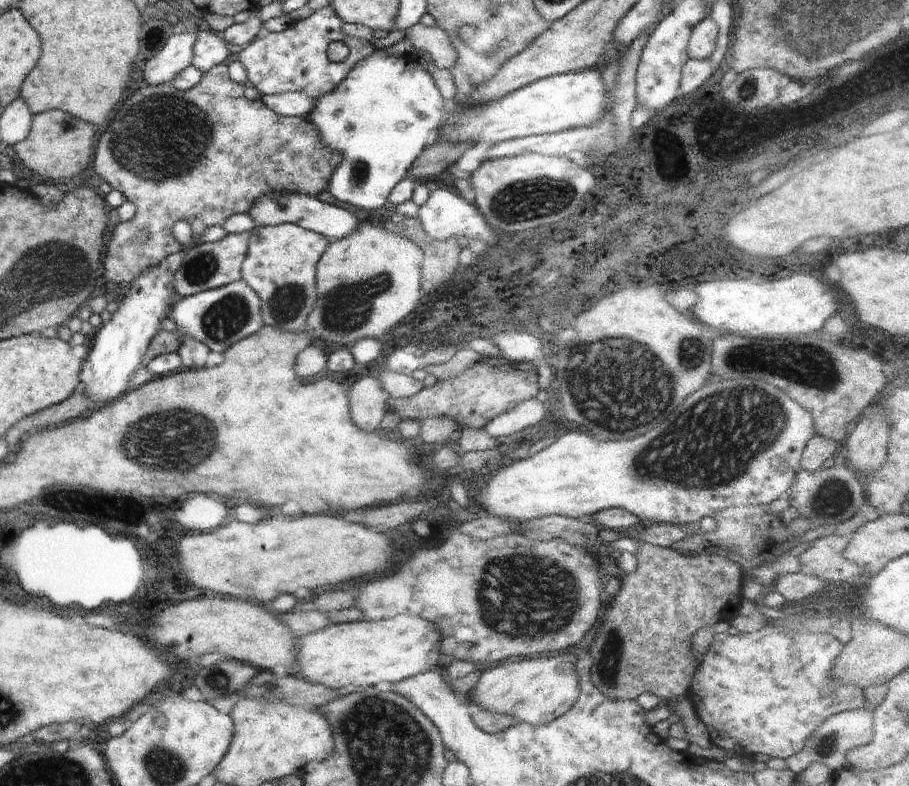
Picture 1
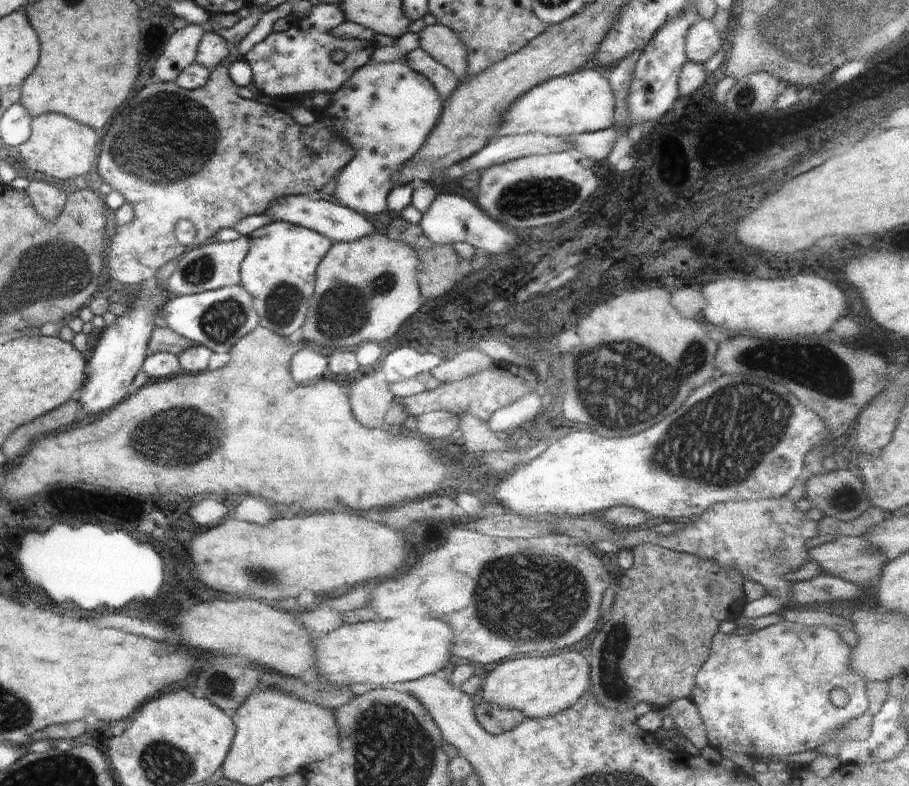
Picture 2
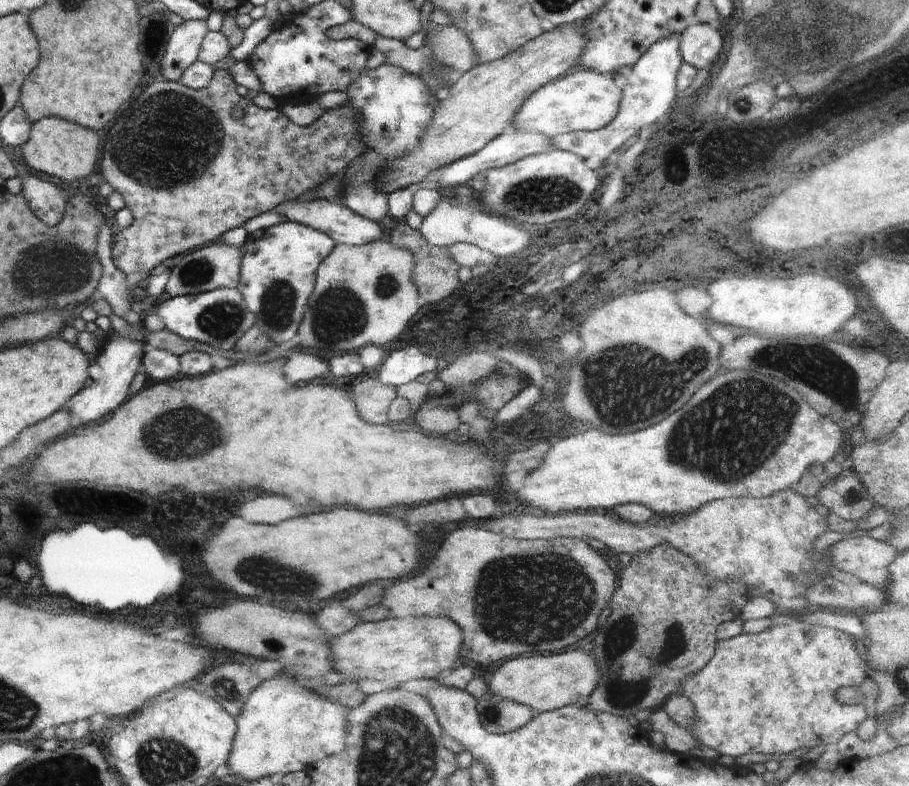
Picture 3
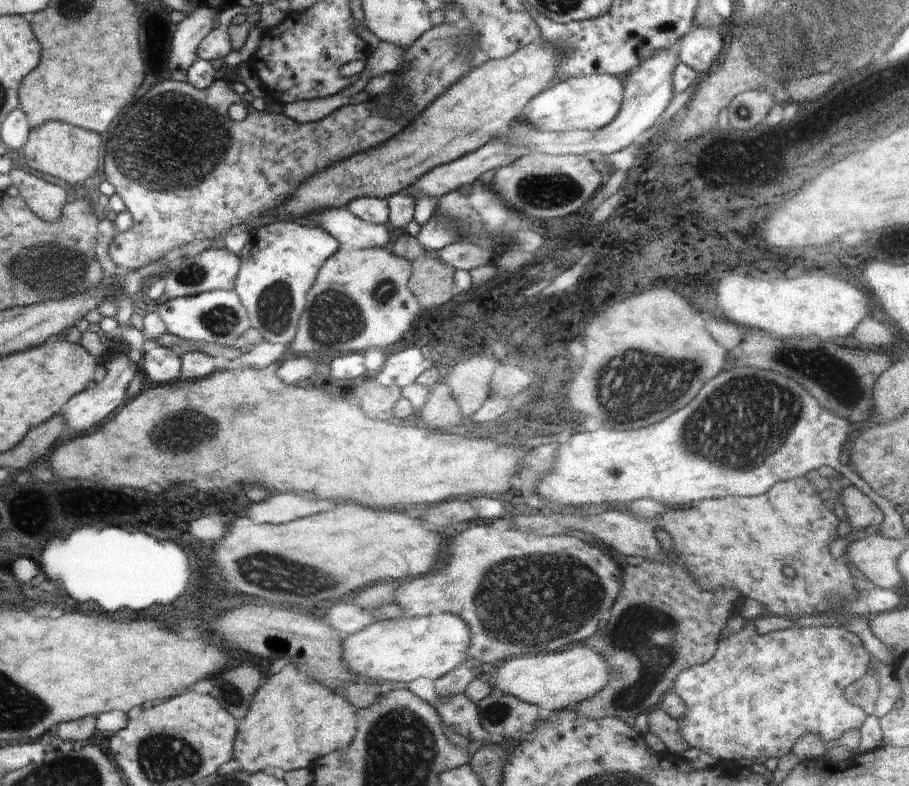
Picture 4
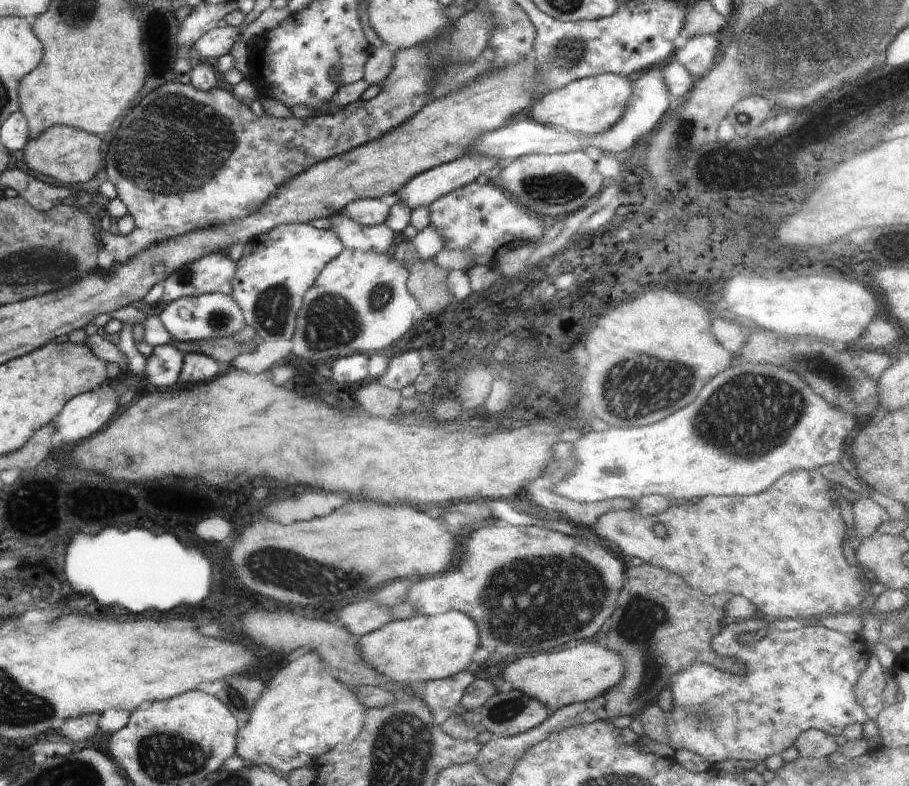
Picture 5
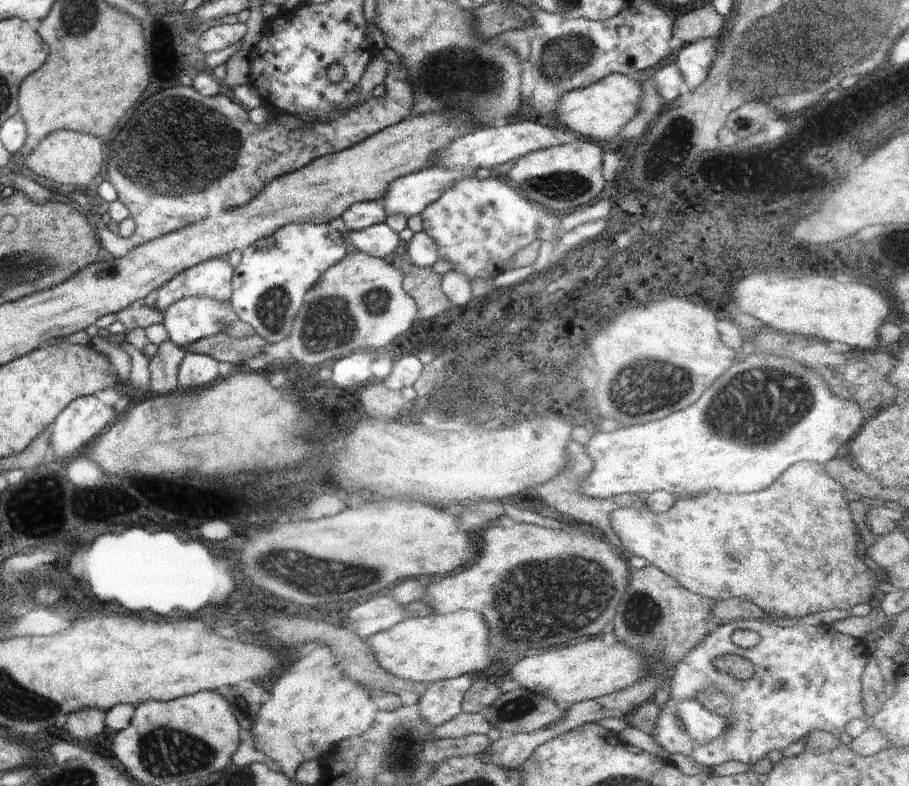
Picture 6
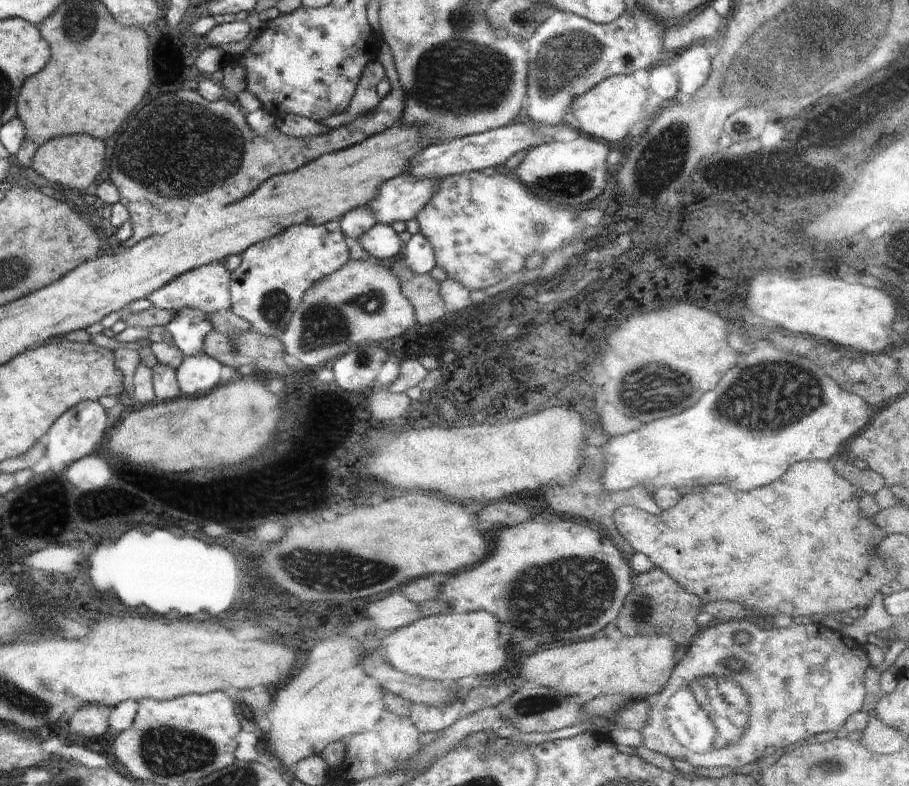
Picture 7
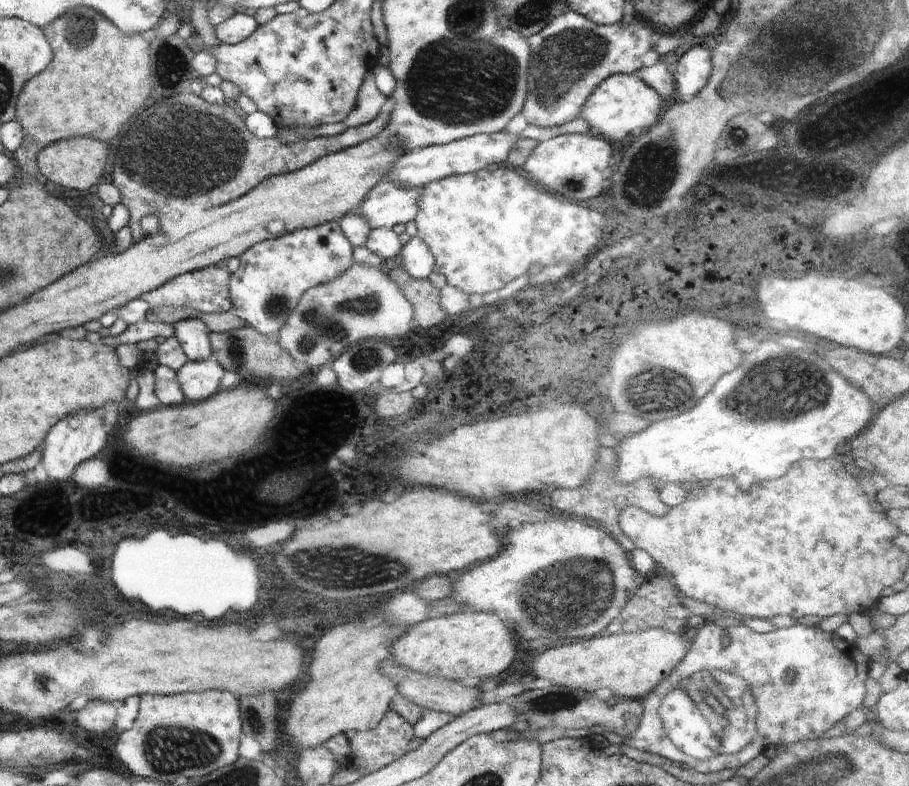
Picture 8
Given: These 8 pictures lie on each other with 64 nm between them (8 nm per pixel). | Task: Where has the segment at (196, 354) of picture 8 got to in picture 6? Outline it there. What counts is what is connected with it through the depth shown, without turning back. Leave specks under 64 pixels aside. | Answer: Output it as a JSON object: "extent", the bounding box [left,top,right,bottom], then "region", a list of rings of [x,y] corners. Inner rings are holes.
{"extent":[162,297,236,347],"region":[[[186,297],[166,309],[163,314],[162,324],[168,333],[169,340],[176,346],[182,347],[208,337],[224,332],[226,326],[236,318],[235,310],[231,307],[231,302],[214,301],[210,297]]]}

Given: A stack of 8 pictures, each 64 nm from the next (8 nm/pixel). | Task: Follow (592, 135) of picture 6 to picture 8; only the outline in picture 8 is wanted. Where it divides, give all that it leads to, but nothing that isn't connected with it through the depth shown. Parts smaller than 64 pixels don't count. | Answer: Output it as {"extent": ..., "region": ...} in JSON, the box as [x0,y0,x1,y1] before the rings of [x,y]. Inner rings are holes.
{"extent":[578,74,663,142],"region":[[[613,74],[605,81],[602,81],[594,92],[584,101],[580,109],[578,118],[583,118],[594,131],[599,132],[606,140],[610,142],[620,142],[628,134],[638,134],[647,131],[660,118],[660,104],[663,99],[661,96],[643,80],[635,74]]]}

